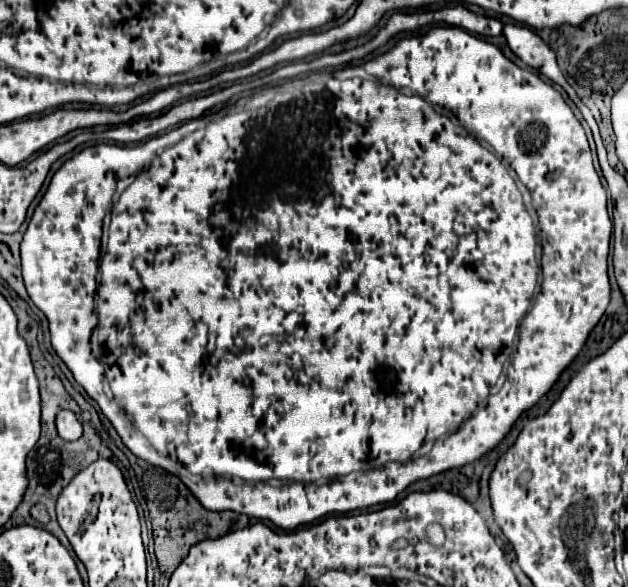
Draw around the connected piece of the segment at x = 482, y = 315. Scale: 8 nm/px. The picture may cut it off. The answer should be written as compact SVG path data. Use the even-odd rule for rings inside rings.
M433 28L425 36L403 38L389 52L385 52L385 54L369 60L369 62L364 62L360 65L347 65L335 70L311 72L307 78L297 78L297 80L288 81L288 83L281 86L261 89L252 96L239 99L233 105L222 107L216 113L210 115L210 111L207 111L201 117L186 122L179 128L161 134L157 138L147 140L145 144L135 144L135 146L97 144L97 146L86 147L79 154L75 154L71 160L67 160L53 174L51 184L49 184L45 196L41 198L39 206L35 208L33 218L31 218L29 226L27 226L27 232L25 232L23 242L21 242L21 274L23 274L23 282L25 282L25 288L27 294L29 294L29 298L31 298L31 302L49 320L49 332L51 332L51 346L53 346L53 350L67 364L67 368L73 372L75 380L85 388L85 392L99 404L101 412L115 426L115 430L121 436L123 444L137 458L149 462L153 466L161 466L161 468L165 468L171 474L177 474L185 482L185 486L191 488L191 492L195 494L195 498L199 498L199 502L203 502L203 506L207 506L207 510L233 510L233 512L247 514L247 516L253 516L253 518L271 520L275 526L285 528L285 530L293 530L293 528L297 528L301 524L309 524L309 522L313 522L313 520L317 520L317 518L321 518L325 514L331 514L331 512L351 512L351 510L357 510L357 508L369 508L369 506L375 506L375 504L391 502L391 500L397 498L399 492L403 492L411 482L415 482L419 478L429 478L429 476L439 474L443 470L449 470L449 468L455 468L455 466L465 466L465 464L481 458L487 450L491 450L493 446L497 446L501 442L501 438L509 432L509 426L515 424L515 420L521 416L523 410L529 410L543 394L547 394L551 390L551 386L555 384L555 380L559 378L559 374L579 354L579 350L584 346L590 332L593 330L593 326L603 316L603 312L605 312L605 308L609 304L609 294L611 294L611 286L609 286L609 278L607 278L607 256L609 256L609 238L611 238L611 220L609 220L609 214L607 214L607 194L605 194L605 188L603 188L603 184L599 180L599 174L593 168L591 150L589 150L589 142L587 142L585 130L579 124L579 120L573 116L571 108L565 104L563 96L557 90L553 90L547 82L543 82L533 72L527 72L527 70L519 68L517 64L513 64L511 60L507 60L497 46L493 46L493 44L481 40L481 38L475 38L475 36L471 36L471 34L467 34L465 30L459 30L459 28ZM131 174L135 174L133 175L135 182L121 194L119 202L113 204L113 192L115 192L117 182L123 180L123 178L127 178L127 176L131 176ZM530 192L533 194L533 208L535 208L537 218L539 218L539 238L541 238L541 248L543 248L543 256L541 256L543 282L541 282L541 292L535 298L533 306L531 306L531 298L535 294L535 288L538 283L540 264L538 264L539 259L536 253L536 248L539 245L537 232L534 227L536 223L531 215L531 211L527 208L529 198L524 194ZM109 210L111 210L109 242L107 242L107 252L101 258L101 282L99 282L99 290L97 290L99 252L101 252L101 228L103 228L103 218L105 218L105 214ZM95 326L99 330L99 348L101 348L99 360L101 362L95 358L95 354L91 350L91 332L93 332ZM515 330L517 330L519 342L517 342L517 348L513 352ZM509 356L511 356L511 362L509 362L509 368L507 368L507 376L505 376L505 384L501 388L501 394L499 392L497 394L489 394L491 386L497 382L497 378L501 374L501 368L509 360ZM103 368L105 368L105 378L107 378L107 382L111 386L111 392L113 392L115 400L107 398L107 394L105 394ZM425 444L431 444L431 448L425 454L421 454L419 450ZM169 458L173 462L179 462L181 466L187 466L187 470L191 474L197 474L197 476L191 476L185 470L173 468ZM271 478L291 480L291 482L283 484L283 486L271 486L267 482Z

